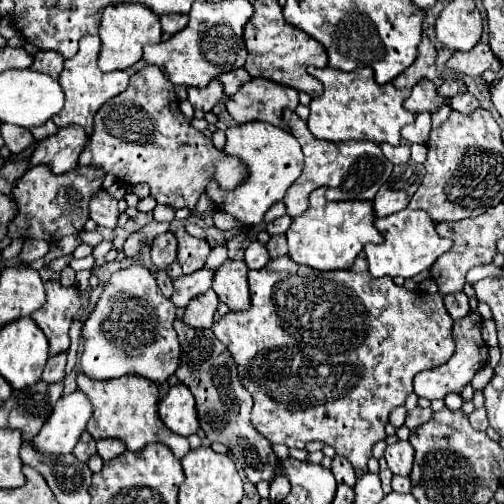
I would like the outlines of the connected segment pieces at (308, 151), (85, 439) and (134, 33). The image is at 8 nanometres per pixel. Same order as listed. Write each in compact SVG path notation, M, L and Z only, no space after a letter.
M285 109L283 121L291 127L291 133L301 143L305 153L305 169L301 177L289 187L283 203L287 205L287 215L297 217L307 211L309 207L309 195L311 191L319 187L327 187L327 199L329 201L371 201L379 187L389 179L389 173L393 171L393 163L383 155L381 147L373 141L345 141L345 143L329 143L319 141L311 135L307 129L307 123L297 117L295 111Z
M83 433L81 439L79 439L79 443L73 447L73 455L75 455L81 463L87 463L87 459L89 459L93 453L95 453L95 441L93 441L91 435Z
M119 3L109 5L103 11L99 37L101 37L101 55L99 55L99 69L101 71L117 71L127 69L137 63L143 55L145 45L155 45L161 41L161 25L159 17L145 5L139 3Z

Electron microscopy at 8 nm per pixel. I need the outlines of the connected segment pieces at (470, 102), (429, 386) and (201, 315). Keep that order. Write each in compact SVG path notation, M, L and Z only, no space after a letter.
M463 93L463 95L451 97L451 99L449 99L449 107L451 107L453 111L457 111L457 113L469 115L469 113L473 113L473 111L479 107L479 103L477 103L477 99L475 99L471 93Z
M469 313L467 317L455 321L455 327L453 327L453 339L455 339L455 345L457 345L455 353L453 353L453 357L445 365L429 369L429 371L421 371L415 377L415 393L419 397L425 397L429 401L433 401L433 399L445 399L447 393L461 393L467 383L471 383L473 391L483 391L485 389L485 385L493 377L493 369L489 365L485 365L487 363L487 351L489 351L489 347L485 345L483 337L481 337L481 323L483 321L481 321L481 317L477 313Z
M209 289L207 293L201 293L193 297L193 301L189 301L183 313L183 321L191 327L201 327L201 329L211 327L217 307L219 307L219 297L217 293L213 293L213 289Z

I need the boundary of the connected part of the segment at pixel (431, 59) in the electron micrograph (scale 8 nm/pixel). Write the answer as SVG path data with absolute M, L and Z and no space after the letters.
M425 35L421 45L417 47L419 55L417 55L417 61L413 61L413 65L409 65L409 69L405 69L405 73L397 75L393 79L393 85L397 89L403 89L403 87L413 87L417 85L417 81L421 79L429 79L429 81L437 81L437 73L435 73L435 57L437 57L437 49L433 45L433 41Z

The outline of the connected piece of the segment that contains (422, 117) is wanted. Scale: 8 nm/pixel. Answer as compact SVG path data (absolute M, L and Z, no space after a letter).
M419 113L411 125L405 125L401 129L401 137L411 143L427 143L429 131L431 131L431 115Z

